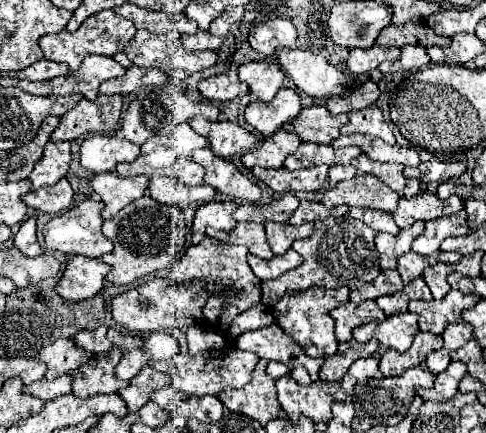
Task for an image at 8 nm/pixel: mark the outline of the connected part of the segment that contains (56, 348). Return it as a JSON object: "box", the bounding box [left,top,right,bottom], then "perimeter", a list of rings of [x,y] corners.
{"box":[39,338,91,380],"perimeter":[[[71,338],[55,340],[51,346],[39,352],[39,360],[47,364],[47,372],[45,372],[47,380],[53,380],[57,376],[63,376],[81,368],[89,358],[91,354],[79,348]]]}

